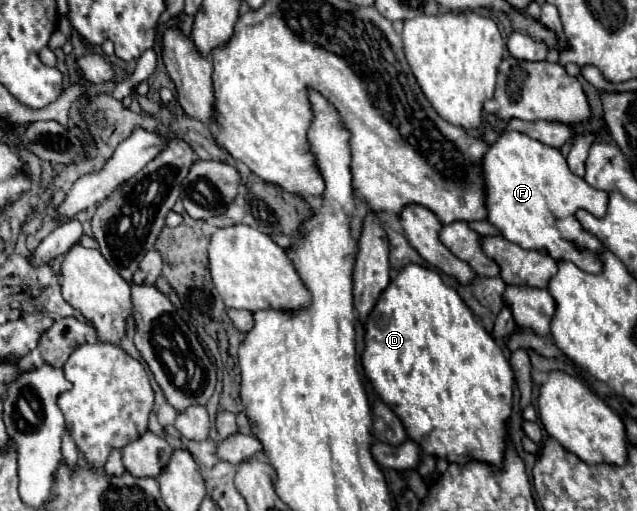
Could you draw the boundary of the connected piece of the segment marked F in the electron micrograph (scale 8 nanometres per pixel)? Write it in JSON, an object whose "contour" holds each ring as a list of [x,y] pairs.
{"contour":[[[488,126],[484,128],[480,140],[488,146],[488,150],[482,156],[482,178],[486,184],[486,212],[488,212],[486,220],[498,228],[500,236],[528,250],[544,250],[554,260],[570,260],[586,272],[592,272],[592,274],[602,272],[602,262],[598,258],[602,244],[580,226],[574,214],[578,208],[584,208],[592,212],[594,216],[602,218],[606,214],[608,194],[602,190],[590,188],[590,184],[586,184],[584,178],[578,178],[576,174],[572,174],[566,164],[566,158],[560,154],[558,148],[546,146],[522,132],[506,130],[498,134],[494,126]]]}

